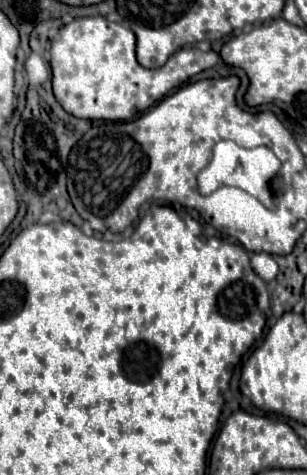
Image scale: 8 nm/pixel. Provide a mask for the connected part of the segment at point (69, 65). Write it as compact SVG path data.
M102 16L76 18L60 28L60 36L50 48L52 86L60 106L86 120L130 120L148 110L168 92L180 88L194 74L212 68L220 56L210 50L182 48L170 56L170 60L154 70L142 68L134 56L134 34L116 22L108 22Z

